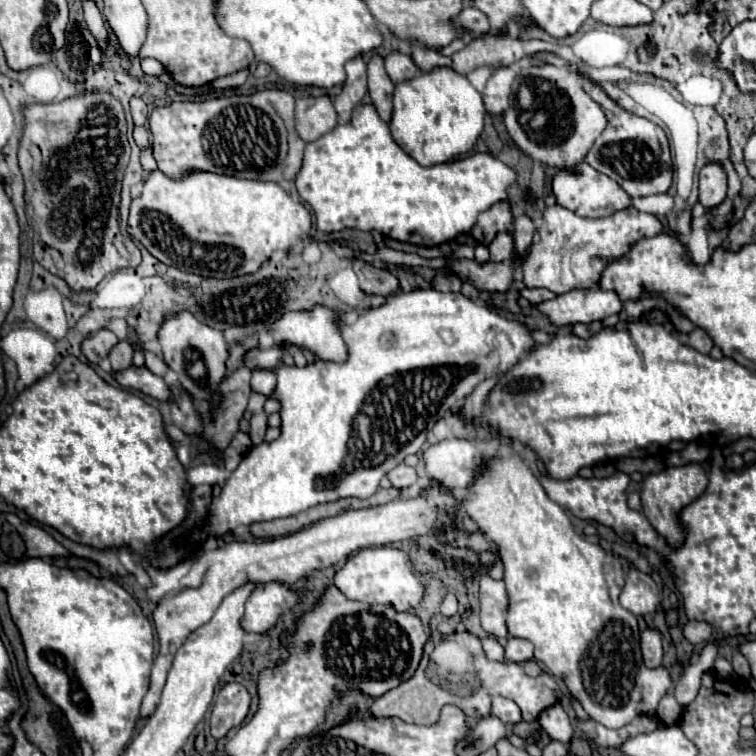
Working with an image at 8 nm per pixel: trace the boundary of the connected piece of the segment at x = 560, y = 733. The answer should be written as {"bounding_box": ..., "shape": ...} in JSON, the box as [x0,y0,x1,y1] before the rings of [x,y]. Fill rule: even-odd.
{"bounding_box":[539,704,573,744],"shape":[[[553,704],[549,708],[545,708],[539,716],[539,724],[541,728],[553,738],[553,740],[559,740],[563,744],[569,744],[571,738],[573,738],[573,726],[571,726],[571,720],[569,716],[565,714],[563,706],[561,704]]]}

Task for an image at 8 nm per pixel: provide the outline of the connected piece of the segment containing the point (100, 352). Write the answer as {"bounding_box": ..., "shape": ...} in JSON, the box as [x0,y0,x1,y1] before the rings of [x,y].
{"bounding_box":[81,328,119,364],"shape":[[[103,328],[103,330],[99,330],[97,334],[93,334],[93,336],[89,336],[89,338],[85,340],[83,346],[81,346],[81,350],[83,350],[83,354],[87,356],[87,360],[95,364],[97,360],[107,358],[109,350],[111,350],[113,346],[117,346],[117,344],[119,344],[119,338],[117,338],[111,330]]]}

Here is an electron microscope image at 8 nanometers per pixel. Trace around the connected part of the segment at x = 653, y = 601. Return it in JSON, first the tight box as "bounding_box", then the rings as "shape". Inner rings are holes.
{"bounding_box":[619,570,659,616],"shape":[[[631,570],[627,574],[619,600],[621,600],[621,606],[627,608],[629,612],[633,612],[637,616],[645,616],[645,614],[651,614],[657,610],[659,590],[649,574]]]}

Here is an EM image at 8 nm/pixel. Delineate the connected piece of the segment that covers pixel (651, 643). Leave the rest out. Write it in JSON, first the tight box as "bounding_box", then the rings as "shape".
{"bounding_box":[641,628,663,668],"shape":[[[647,628],[641,632],[641,650],[643,650],[643,660],[649,668],[661,666],[663,646],[661,646],[661,634],[657,630]]]}

